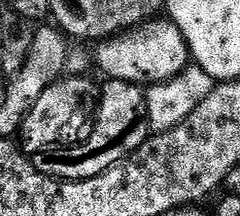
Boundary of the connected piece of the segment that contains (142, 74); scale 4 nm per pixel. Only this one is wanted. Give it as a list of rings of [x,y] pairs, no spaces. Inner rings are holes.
[[[153,18],[136,28],[109,36],[95,45],[94,64],[105,72],[108,80],[121,80],[141,86],[166,84],[176,79],[190,64],[188,43],[178,26],[167,18]]]

